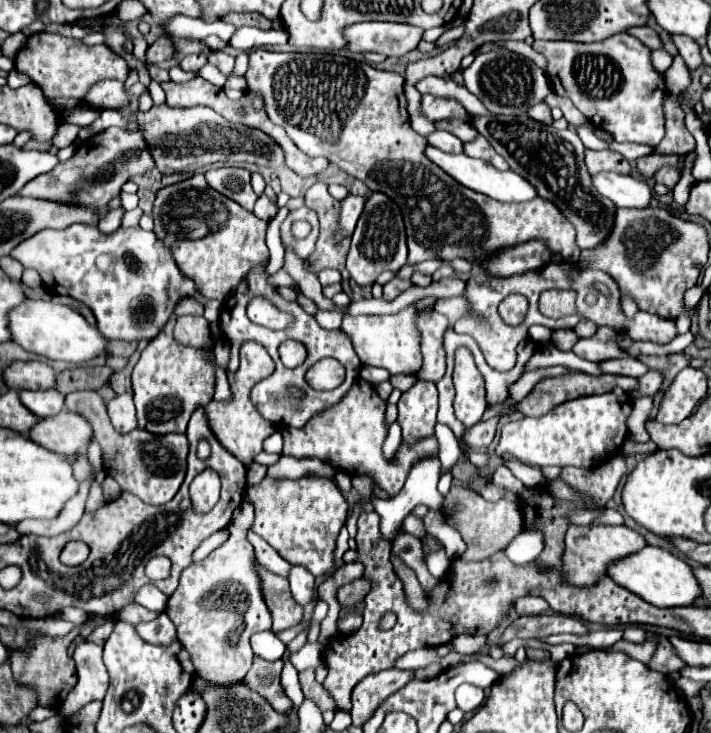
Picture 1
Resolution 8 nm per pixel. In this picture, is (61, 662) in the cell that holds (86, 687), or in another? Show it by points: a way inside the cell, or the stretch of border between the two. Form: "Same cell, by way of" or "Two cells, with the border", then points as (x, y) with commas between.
Two cells, with the border (59, 710), (60, 707), (63, 705), (65, 698), (69, 695), (69, 692), (71, 692), (71, 690), (77, 685), (78, 682), (77, 667), (73, 657)

